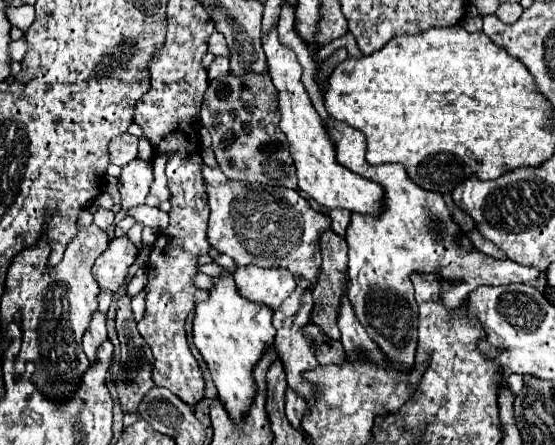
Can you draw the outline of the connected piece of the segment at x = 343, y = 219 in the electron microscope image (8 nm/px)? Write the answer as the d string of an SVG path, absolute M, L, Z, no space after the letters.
M319 209L319 211L323 211L323 213L329 213L329 217L333 219L333 231L337 233L337 235L341 235L341 237L345 237L345 231L347 231L347 227L349 227L349 223L351 223L351 213L349 211L345 211L345 209L333 209L333 211L327 211L327 209Z

